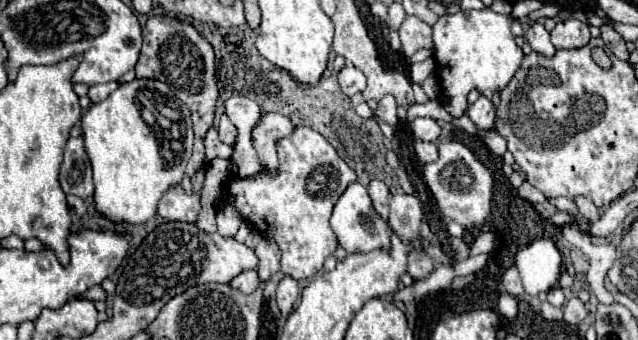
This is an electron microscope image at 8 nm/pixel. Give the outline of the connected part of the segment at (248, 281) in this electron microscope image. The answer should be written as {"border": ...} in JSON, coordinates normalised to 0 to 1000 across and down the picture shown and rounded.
{"border":[[[386,791],[386,797],[379,797],[376,809],[370,809],[370,815],[361,826],[361,838],[364,838],[367,850],[379,856],[379,862],[398,862],[401,844],[408,838],[408,821],[404,821],[404,803],[401,803],[398,791]]]}

